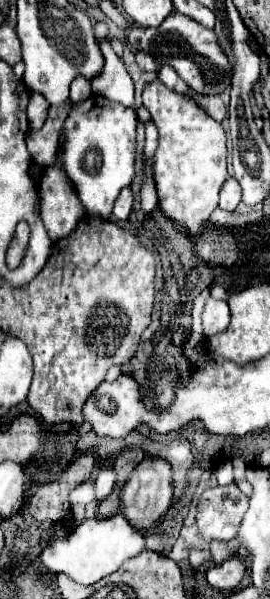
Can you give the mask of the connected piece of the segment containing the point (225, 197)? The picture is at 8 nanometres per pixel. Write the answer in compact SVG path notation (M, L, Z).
M229 177L219 193L219 207L225 211L233 211L241 203L241 185L235 177Z

